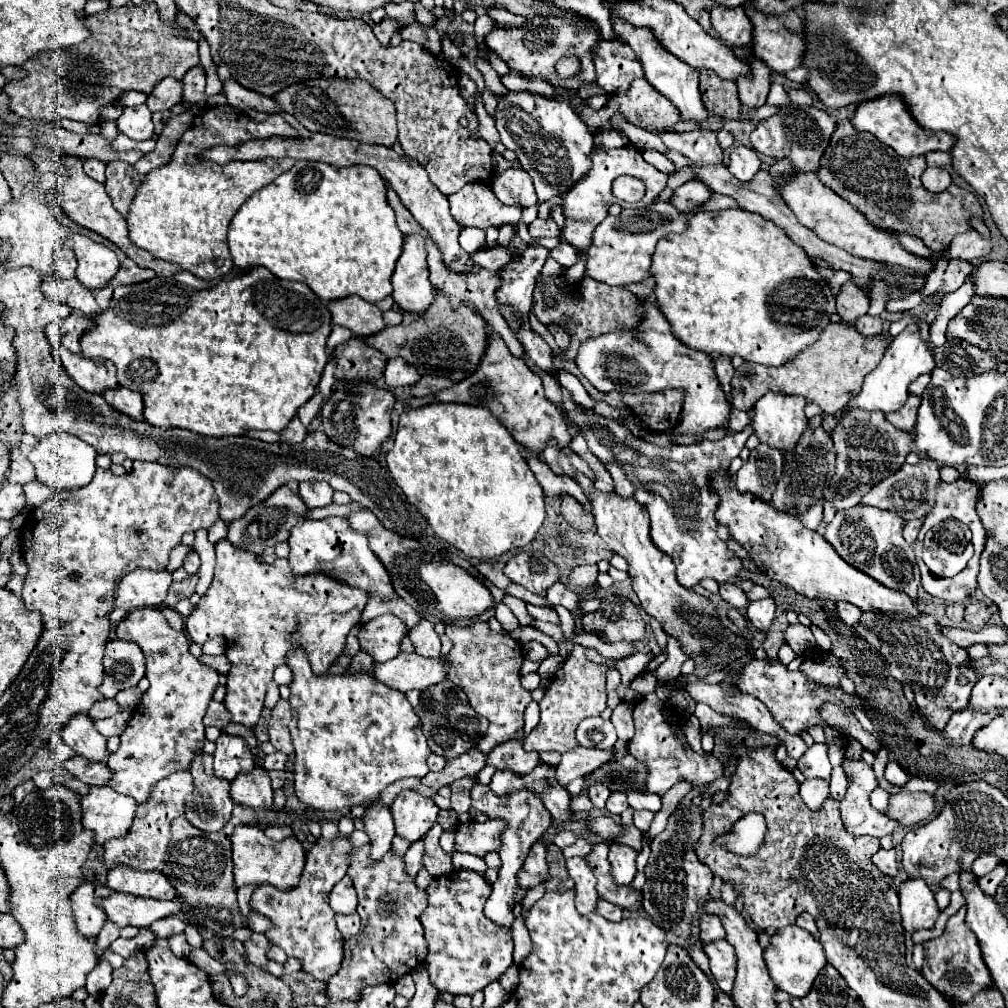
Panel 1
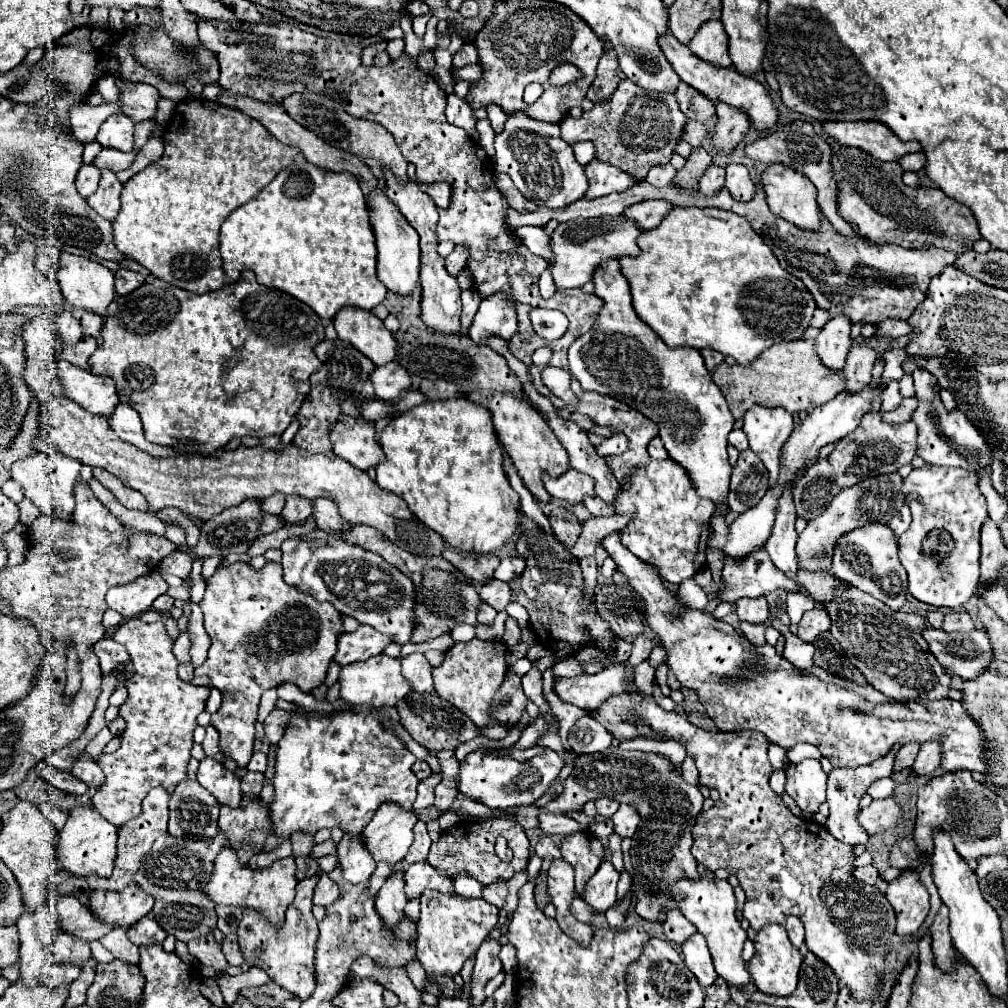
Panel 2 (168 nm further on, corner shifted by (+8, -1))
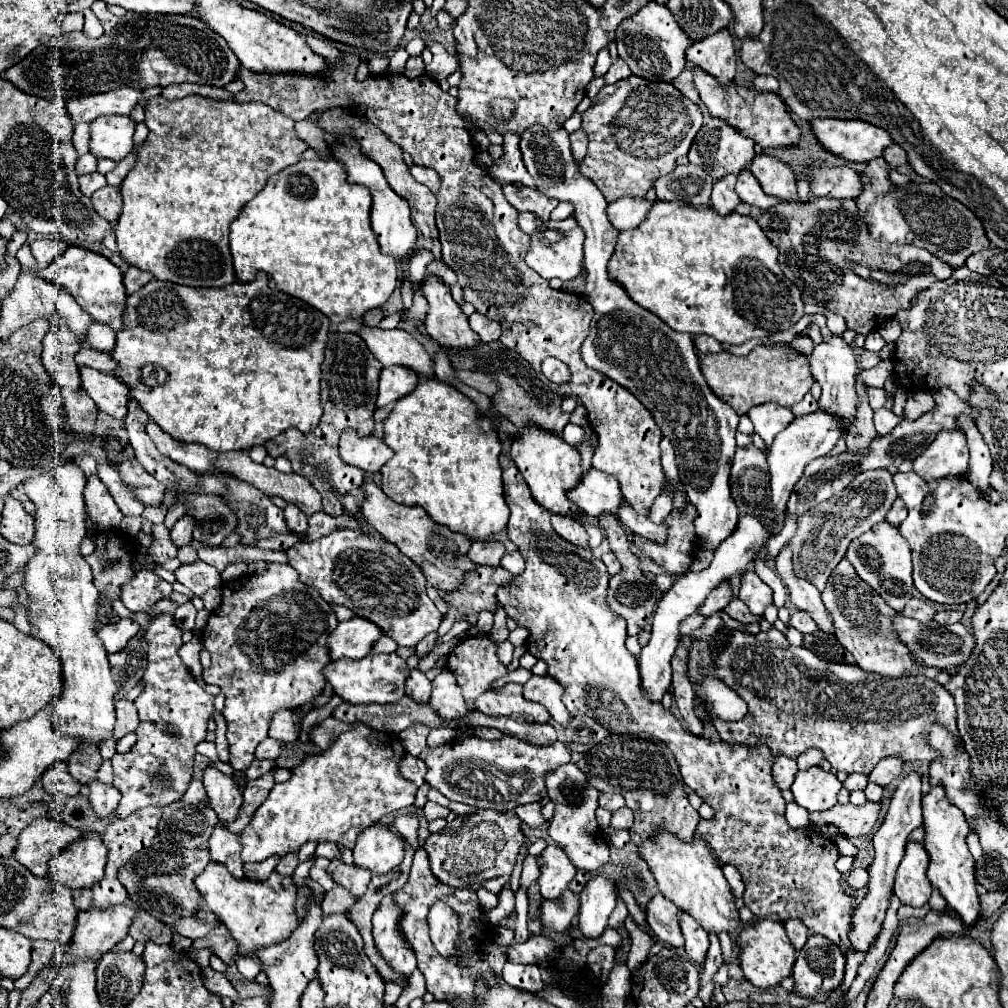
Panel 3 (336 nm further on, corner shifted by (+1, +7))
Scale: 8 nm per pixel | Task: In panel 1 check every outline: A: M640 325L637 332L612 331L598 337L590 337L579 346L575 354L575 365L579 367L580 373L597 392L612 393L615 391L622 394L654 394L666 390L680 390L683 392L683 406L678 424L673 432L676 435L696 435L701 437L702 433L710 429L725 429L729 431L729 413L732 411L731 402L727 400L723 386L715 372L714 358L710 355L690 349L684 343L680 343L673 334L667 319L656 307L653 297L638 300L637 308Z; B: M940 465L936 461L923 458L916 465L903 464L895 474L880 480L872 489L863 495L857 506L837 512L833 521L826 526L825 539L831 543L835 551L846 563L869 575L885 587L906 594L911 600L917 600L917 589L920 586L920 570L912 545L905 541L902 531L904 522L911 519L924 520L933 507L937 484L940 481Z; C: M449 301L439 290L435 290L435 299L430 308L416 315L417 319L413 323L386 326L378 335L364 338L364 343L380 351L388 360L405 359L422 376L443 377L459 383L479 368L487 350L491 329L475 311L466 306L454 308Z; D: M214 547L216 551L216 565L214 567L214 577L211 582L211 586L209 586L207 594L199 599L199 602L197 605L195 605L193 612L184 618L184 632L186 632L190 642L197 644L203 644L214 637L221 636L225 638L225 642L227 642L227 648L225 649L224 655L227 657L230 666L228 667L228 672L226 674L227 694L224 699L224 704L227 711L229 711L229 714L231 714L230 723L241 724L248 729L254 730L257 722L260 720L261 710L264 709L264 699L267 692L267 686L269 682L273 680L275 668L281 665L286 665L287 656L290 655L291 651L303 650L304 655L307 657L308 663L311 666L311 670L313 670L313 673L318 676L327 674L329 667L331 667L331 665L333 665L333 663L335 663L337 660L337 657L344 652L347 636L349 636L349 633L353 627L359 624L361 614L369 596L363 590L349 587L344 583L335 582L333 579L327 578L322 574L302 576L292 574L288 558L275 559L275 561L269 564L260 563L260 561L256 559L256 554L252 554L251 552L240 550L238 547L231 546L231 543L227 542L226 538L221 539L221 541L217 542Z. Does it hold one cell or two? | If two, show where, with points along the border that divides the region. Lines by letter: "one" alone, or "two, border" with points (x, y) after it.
A: one
B: two, border (857, 504), (876, 506), (882, 510), (891, 510), (904, 521)
C: one
D: one

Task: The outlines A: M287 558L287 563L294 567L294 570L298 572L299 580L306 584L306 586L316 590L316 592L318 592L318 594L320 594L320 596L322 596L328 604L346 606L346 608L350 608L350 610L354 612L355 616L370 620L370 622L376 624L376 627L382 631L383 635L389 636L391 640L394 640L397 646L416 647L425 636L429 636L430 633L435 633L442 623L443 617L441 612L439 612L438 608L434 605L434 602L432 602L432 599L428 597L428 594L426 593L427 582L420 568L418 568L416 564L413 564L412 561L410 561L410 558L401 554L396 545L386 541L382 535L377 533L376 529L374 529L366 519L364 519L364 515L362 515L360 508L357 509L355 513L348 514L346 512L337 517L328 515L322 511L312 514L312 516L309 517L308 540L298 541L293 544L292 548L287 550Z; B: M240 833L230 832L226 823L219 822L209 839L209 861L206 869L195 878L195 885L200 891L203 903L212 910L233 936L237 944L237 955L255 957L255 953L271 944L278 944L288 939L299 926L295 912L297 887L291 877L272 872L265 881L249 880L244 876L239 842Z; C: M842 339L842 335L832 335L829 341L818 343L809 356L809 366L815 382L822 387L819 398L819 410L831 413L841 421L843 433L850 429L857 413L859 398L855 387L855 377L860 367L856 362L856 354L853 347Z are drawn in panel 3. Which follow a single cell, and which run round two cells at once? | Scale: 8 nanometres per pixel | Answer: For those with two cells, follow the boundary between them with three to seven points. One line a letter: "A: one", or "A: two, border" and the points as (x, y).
A: two, border (347, 514), (356, 522), (354, 526), (341, 526), (318, 539), (308, 540)
B: two, border (210, 862), (220, 863), (237, 879), (245, 877)
C: one

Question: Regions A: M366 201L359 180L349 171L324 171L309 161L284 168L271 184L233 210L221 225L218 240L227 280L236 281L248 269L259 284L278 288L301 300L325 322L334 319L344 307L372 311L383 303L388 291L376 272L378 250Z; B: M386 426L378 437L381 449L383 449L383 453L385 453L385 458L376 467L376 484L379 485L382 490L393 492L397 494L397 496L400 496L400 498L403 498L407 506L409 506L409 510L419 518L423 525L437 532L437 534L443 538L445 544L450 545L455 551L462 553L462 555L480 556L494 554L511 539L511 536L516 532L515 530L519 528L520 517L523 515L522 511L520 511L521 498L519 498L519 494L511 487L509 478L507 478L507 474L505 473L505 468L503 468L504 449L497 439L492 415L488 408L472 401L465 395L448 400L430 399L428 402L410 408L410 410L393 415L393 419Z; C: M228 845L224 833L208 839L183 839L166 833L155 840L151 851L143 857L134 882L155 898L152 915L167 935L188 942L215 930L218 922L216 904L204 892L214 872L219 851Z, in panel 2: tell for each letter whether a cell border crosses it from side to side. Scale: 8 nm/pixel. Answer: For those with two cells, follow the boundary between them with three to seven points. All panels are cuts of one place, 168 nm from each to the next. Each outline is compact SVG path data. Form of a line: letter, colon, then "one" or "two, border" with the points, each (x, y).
A: one
B: one
C: one

